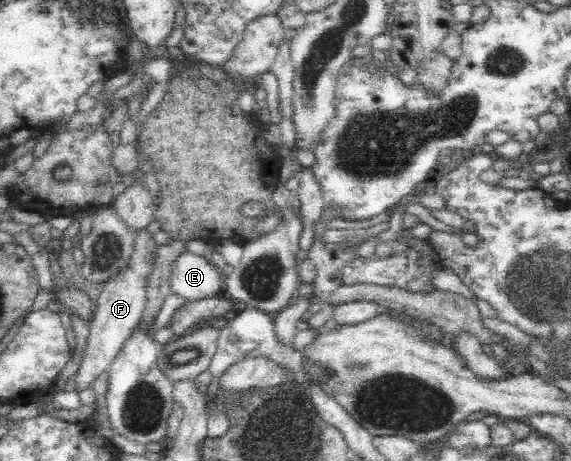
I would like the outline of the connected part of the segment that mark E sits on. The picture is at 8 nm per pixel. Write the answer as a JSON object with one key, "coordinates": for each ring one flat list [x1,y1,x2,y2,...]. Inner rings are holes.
{"coordinates":[[184,252,176,258,171,273,171,293,188,301,213,297,224,287,225,273,217,269,209,256]]}

